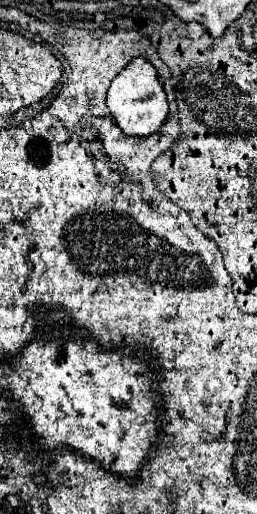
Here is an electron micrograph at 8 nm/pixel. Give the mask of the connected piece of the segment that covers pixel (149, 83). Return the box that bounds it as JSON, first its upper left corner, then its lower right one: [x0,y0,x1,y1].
[107,58,169,136]

